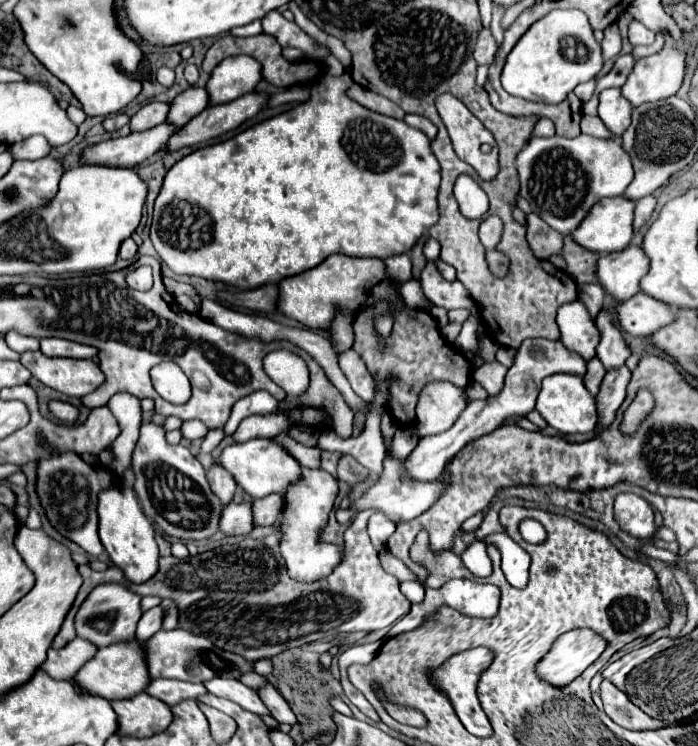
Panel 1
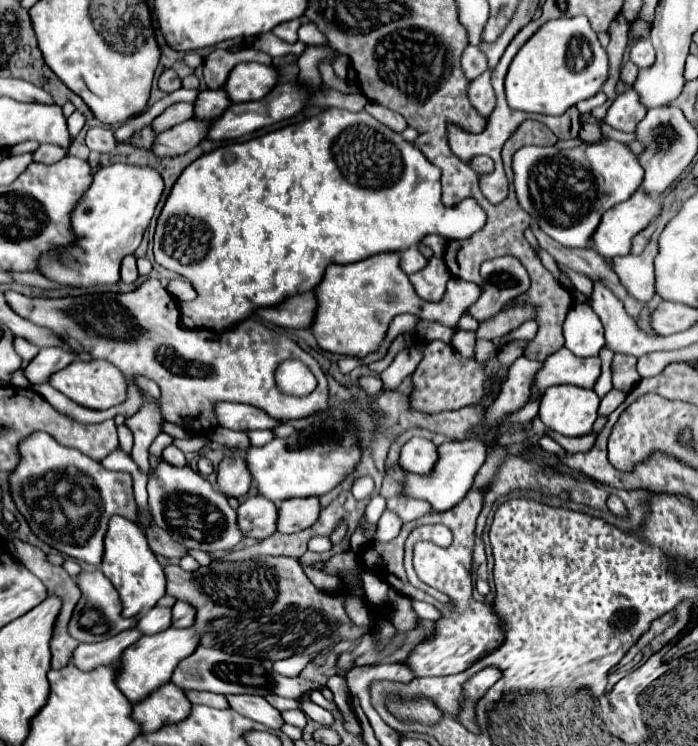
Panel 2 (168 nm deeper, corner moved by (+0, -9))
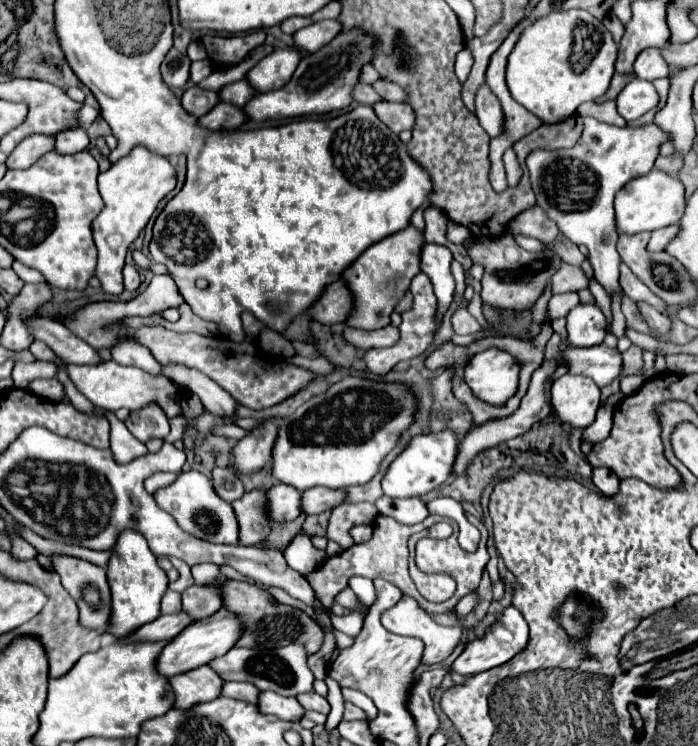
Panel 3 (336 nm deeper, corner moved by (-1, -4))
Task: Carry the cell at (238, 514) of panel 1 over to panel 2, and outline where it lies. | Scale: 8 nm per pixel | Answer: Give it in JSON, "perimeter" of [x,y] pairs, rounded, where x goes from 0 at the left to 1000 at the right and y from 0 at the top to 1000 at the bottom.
{"perimeter":[[[357,666],[351,674],[342,677],[342,706],[351,720],[380,723],[394,714],[394,698],[397,698],[400,680],[391,672],[383,672],[380,666]]]}

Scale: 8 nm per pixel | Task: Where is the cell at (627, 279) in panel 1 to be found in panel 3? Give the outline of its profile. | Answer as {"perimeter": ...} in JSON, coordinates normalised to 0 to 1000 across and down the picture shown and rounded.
{"perimeter":[[[954,303],[954,306],[946,306],[946,308],[937,308],[934,311],[934,319],[928,324],[928,338],[946,338],[957,330],[957,324],[963,322],[963,316],[968,316],[971,311],[971,303]]]}

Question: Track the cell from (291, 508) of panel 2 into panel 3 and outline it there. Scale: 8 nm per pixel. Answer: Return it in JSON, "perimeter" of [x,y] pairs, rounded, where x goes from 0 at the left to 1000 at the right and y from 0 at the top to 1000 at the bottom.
{"perimeter":[[[441,654],[438,660],[433,660],[433,670],[430,670],[430,684],[438,692],[447,689],[458,689],[464,684],[481,681],[487,673],[493,673],[493,657],[473,657],[473,654]]]}

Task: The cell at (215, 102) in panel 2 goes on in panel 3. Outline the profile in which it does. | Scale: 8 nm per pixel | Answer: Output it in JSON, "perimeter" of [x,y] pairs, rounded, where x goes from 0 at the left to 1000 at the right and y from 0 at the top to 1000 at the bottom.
{"perimeter":[[[341,107],[341,110],[324,113],[321,118],[312,121],[315,137],[327,137],[327,139],[344,142],[344,145],[347,145],[364,126],[367,126],[367,121],[358,118],[358,115],[352,113],[352,107]]]}

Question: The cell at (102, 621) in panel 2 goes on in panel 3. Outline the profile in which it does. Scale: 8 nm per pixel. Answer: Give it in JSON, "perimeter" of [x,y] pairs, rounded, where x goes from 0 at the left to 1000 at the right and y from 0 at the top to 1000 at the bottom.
{"perimeter":[[[74,745],[74,751],[77,751],[77,764],[89,775],[89,786],[100,794],[100,799],[112,810],[115,839],[120,839],[126,845],[138,845],[143,850],[152,850],[155,834],[160,826],[160,799],[158,799],[152,764],[138,756],[129,756],[129,753],[112,751],[112,748],[100,748],[100,745]]]}

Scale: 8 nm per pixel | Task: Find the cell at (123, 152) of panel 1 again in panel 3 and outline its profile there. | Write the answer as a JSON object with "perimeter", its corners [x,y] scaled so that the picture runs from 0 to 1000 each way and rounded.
{"perimeter":[[[312,137],[298,153],[284,158],[284,166],[298,174],[338,174],[350,166],[350,161],[352,161],[352,155],[350,155],[347,145]]]}

